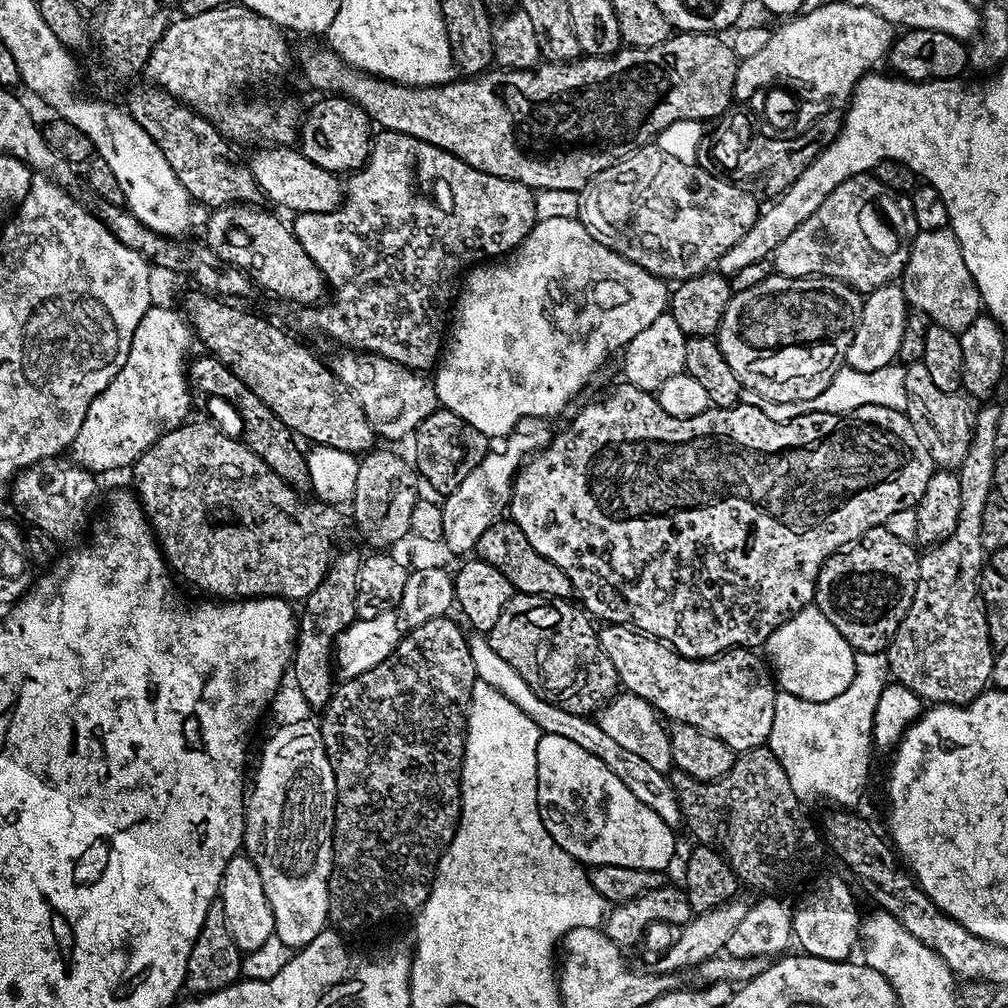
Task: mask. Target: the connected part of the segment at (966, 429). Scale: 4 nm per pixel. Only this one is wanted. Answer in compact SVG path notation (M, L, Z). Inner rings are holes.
M922 362L905 367L905 388L908 408L916 411L915 419L925 420L929 430L932 431L930 447L933 465L944 470L959 470L970 450L972 431L976 425L973 401L960 392L941 390L931 380L930 373L926 371L926 366Z

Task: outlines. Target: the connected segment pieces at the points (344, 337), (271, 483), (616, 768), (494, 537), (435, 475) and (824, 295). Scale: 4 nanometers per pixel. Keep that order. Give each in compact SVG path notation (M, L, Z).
M377 131L372 142L368 163L363 168L357 168L347 177L346 199L340 207L332 212L301 212L293 219L296 221L291 221L290 227L293 234L296 235L298 242L306 250L306 254L310 254L310 258L320 267L327 287L330 289L330 299L312 310L317 310L317 312L309 314L309 326L321 328L326 335L333 336L340 343L340 346L371 352L374 356L381 356L413 370L428 370L424 369L428 367L431 369L442 356L442 341L446 336L446 321L449 319L450 309L454 304L454 293L457 291L458 277L461 275L460 268L464 268L463 270L471 269L477 262L488 262L493 258L503 257L513 248L519 246L526 238L526 234L530 234L530 230L535 226L538 219L536 200L532 196L535 196L533 189L519 184L517 180L508 180L507 178L498 178L494 174L486 174L482 169L462 162L454 154L450 154L430 142L422 142L410 134L402 134L401 132Z
M192 423L163 432L140 454L130 472L131 483L136 483L135 495L144 505L144 515L152 525L167 567L216 598L278 596L289 602L307 600L326 578L334 559L332 547L344 528L341 509L323 502L307 504L300 497L303 495L278 478L242 439L216 432L212 424Z
M469 635L468 649L470 658L474 658L474 670L477 677L497 688L502 694L506 694L506 698L510 698L510 702L514 702L514 706L518 706L518 710L522 710L522 714L526 714L540 727L541 733L558 734L562 738L570 738L570 742L582 746L582 750L594 754L594 758L598 758L609 770L618 774L618 778L624 783L626 790L630 790L630 794L634 794L634 798L638 798L638 802L650 806L650 810L654 810L658 814L658 818L662 818L662 822L673 826L681 823L680 797L673 788L671 779L665 773L654 770L654 766L648 765L643 758L638 758L638 754L618 746L618 742L614 742L614 738L609 738L606 730L602 730L595 719L570 714L566 710L538 698L538 694L534 694L534 690L530 690L530 686L526 686L526 680L522 678L522 674L518 674L518 670L514 670L514 666L510 666L510 662L506 662L506 658L498 658L498 654L494 654L485 635Z
M501 518L486 526L476 542L474 552L479 559L490 562L494 570L502 570L502 574L510 578L517 593L525 596L557 596L563 600L573 595L568 575L558 566L554 566L550 558L542 558L542 554L538 554L538 550L534 550L530 542L526 542L526 534L522 534L520 527L510 518Z
M443 406L437 407L436 412L430 414L430 418L426 418L416 427L415 440L415 467L423 483L427 486L429 484L434 491L442 492L441 494L449 494L460 486L490 451L489 437L474 430L474 426L466 422L466 418L458 418L458 414L454 414L449 408Z
M773 274L767 276L762 282L758 282L758 286L750 286L750 290L733 292L730 302L726 306L726 314L722 314L718 343L722 354L726 358L726 362L730 362L730 370L734 370L734 374L740 377L743 387L754 390L767 399L776 400L778 403L786 403L790 400L790 394L788 394L788 376L792 380L798 379L799 376L804 380L808 380L815 374L816 364L832 364L835 360L839 361L843 357L846 349L850 346L852 335L856 332L856 327L862 318L863 310L864 296L849 284L844 283L844 281L835 280L833 276L794 276L789 278L787 276Z

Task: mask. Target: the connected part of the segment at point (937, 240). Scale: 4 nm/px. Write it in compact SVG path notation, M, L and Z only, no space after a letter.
M948 228L917 231L911 237L908 261L902 273L904 297L915 311L923 314L931 323L946 326L946 330L959 333L982 314L980 291L966 270L966 258L962 258L962 246Z

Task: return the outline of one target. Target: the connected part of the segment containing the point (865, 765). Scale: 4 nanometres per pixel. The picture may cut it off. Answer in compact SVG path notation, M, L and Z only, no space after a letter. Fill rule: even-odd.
M856 652L856 673L848 689L836 698L826 702L804 701L794 694L777 691L774 702L774 726L766 747L782 762L786 778L801 802L808 800L833 800L836 806L856 806L864 787L868 784L868 771L872 768L872 727L874 710L878 710L878 694L882 694L885 684L889 683L888 658L884 652Z

